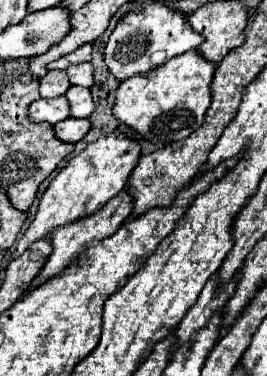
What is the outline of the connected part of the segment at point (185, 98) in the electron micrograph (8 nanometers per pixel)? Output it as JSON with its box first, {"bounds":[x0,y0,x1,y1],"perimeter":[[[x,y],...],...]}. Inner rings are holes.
{"bounds":[112,51,216,147],"perimeter":[[[186,51],[150,73],[122,81],[116,89],[112,113],[120,123],[158,147],[186,139],[204,123],[204,113],[210,105],[210,83],[214,69],[216,65],[202,59],[198,51]]]}

